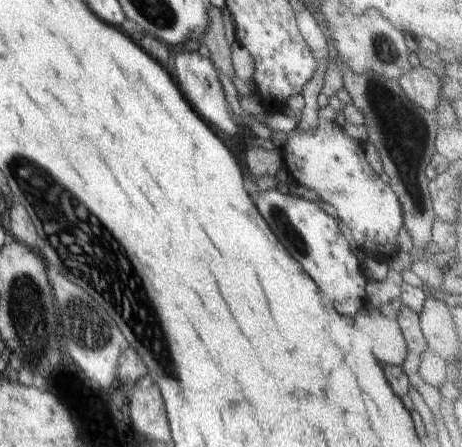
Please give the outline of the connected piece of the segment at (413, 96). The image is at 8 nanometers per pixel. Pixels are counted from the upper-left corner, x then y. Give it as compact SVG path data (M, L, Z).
M419 65L412 67L398 81L407 98L415 105L433 112L442 107L440 98L441 77Z

